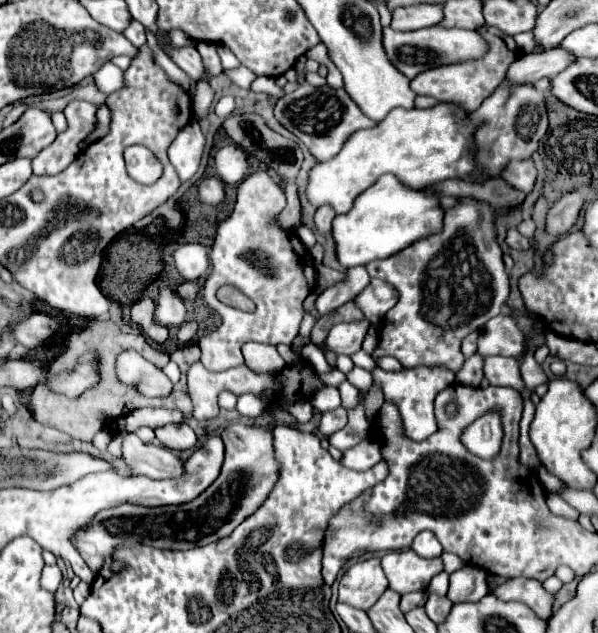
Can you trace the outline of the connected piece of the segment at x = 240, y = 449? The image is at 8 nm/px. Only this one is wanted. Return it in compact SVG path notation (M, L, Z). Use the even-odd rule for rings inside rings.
M230 424L222 430L222 440L226 446L226 460L222 466L220 478L214 480L212 486L208 486L196 500L178 504L178 506L158 506L158 508L146 508L138 504L122 504L110 510L102 510L102 514L96 514L94 522L74 534L74 546L80 552L80 556L86 560L92 572L98 572L104 564L104 556L108 556L116 546L124 544L148 544L154 548L170 548L170 550L190 550L198 546L212 544L226 534L230 534L244 518L248 518L270 494L274 482L278 480L278 462L274 460L274 448L272 448L272 432L268 432L262 426L256 424Z

